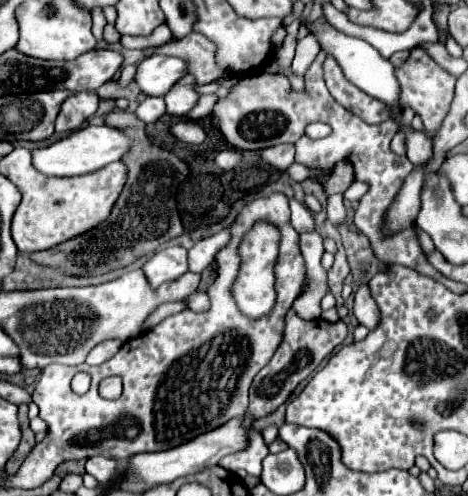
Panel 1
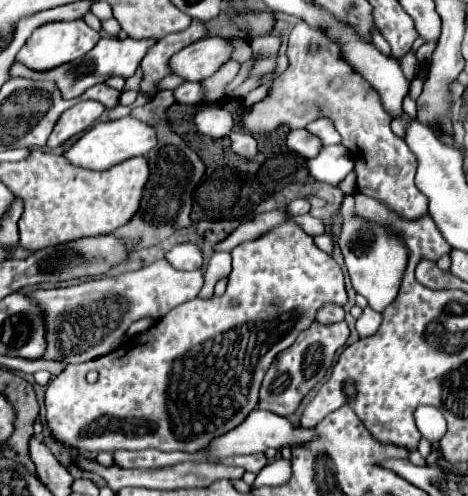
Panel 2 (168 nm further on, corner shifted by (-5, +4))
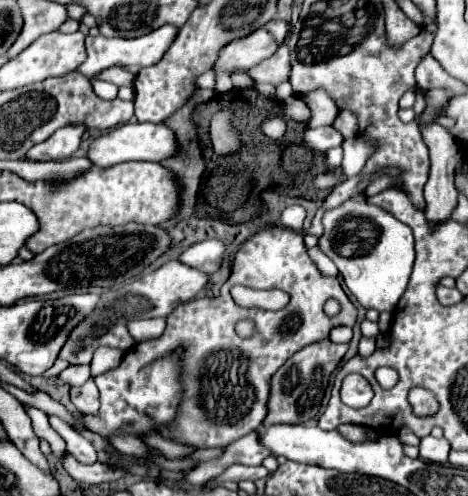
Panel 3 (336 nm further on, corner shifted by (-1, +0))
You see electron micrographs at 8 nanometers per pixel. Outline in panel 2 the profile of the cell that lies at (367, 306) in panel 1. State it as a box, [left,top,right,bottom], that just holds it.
[338,199,410,313]

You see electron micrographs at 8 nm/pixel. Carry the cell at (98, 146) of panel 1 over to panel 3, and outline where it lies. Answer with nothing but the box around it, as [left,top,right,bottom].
[86,123,178,167]

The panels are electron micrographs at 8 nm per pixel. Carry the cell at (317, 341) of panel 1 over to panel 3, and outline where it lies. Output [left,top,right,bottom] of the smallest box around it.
[264,339,348,427]

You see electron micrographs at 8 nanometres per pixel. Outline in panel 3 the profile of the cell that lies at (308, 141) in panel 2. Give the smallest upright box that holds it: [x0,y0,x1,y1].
[304,127,344,153]

